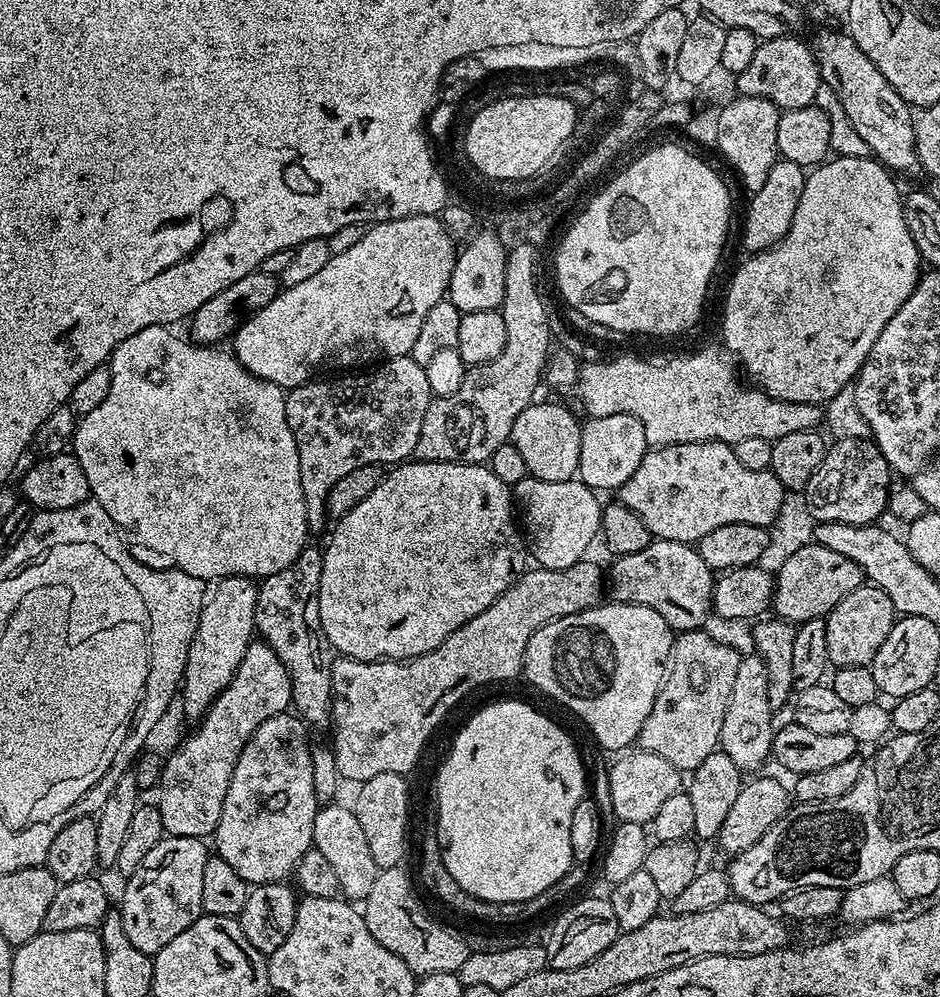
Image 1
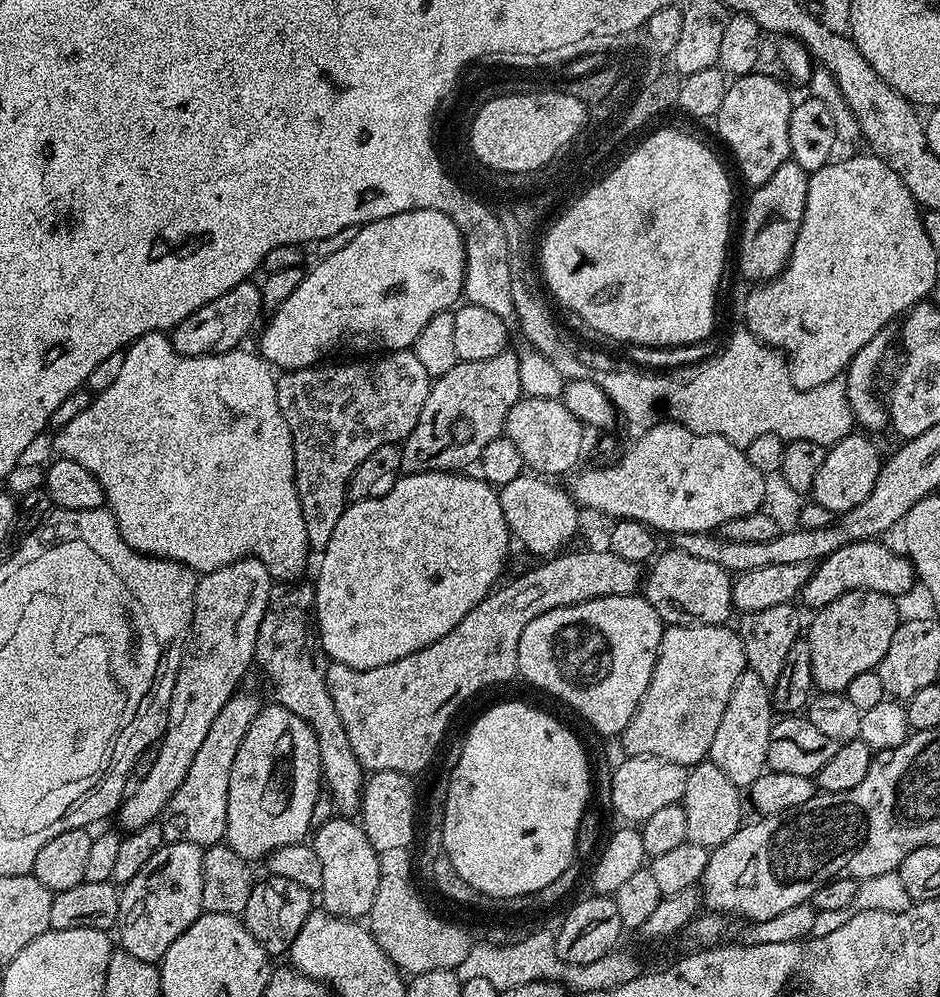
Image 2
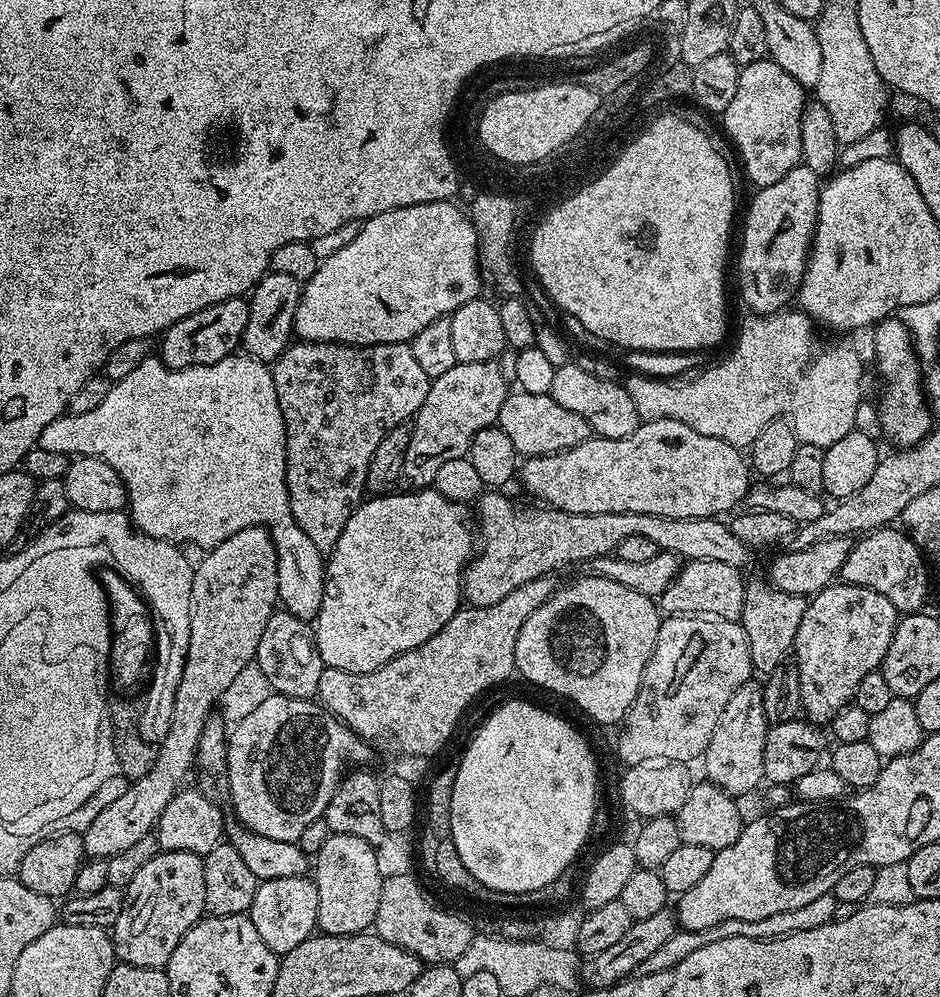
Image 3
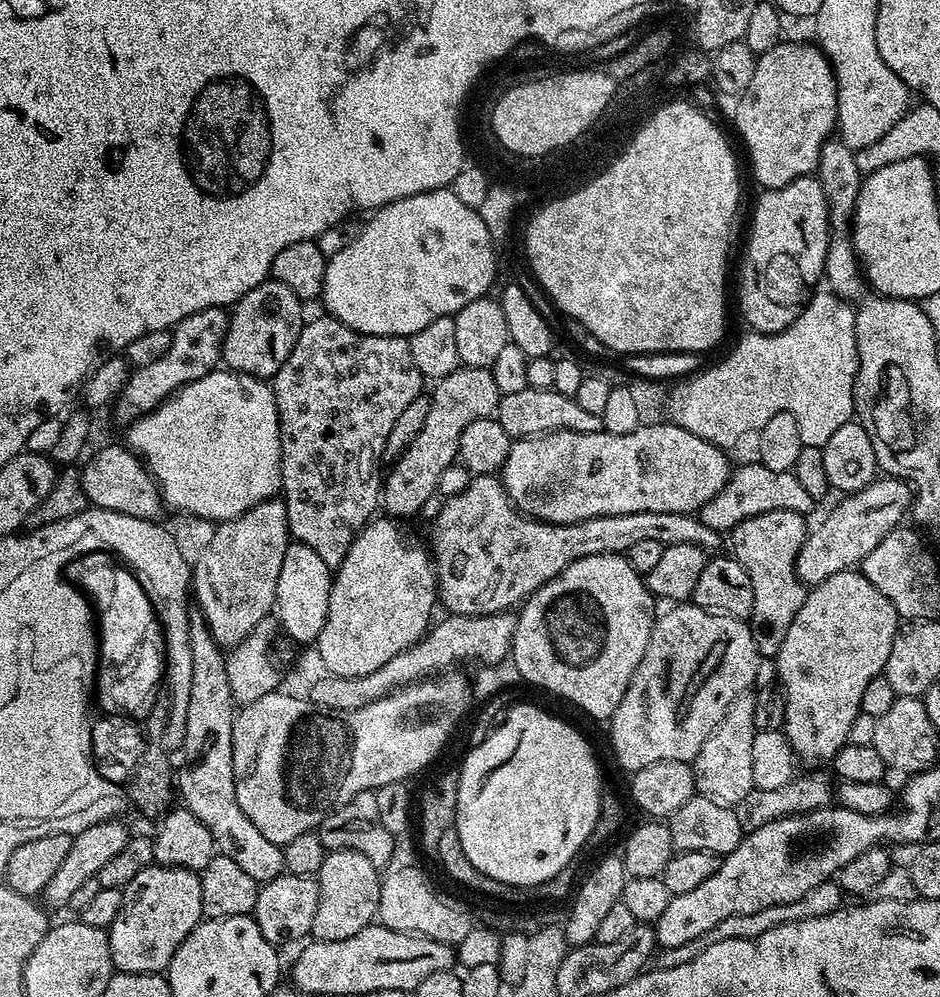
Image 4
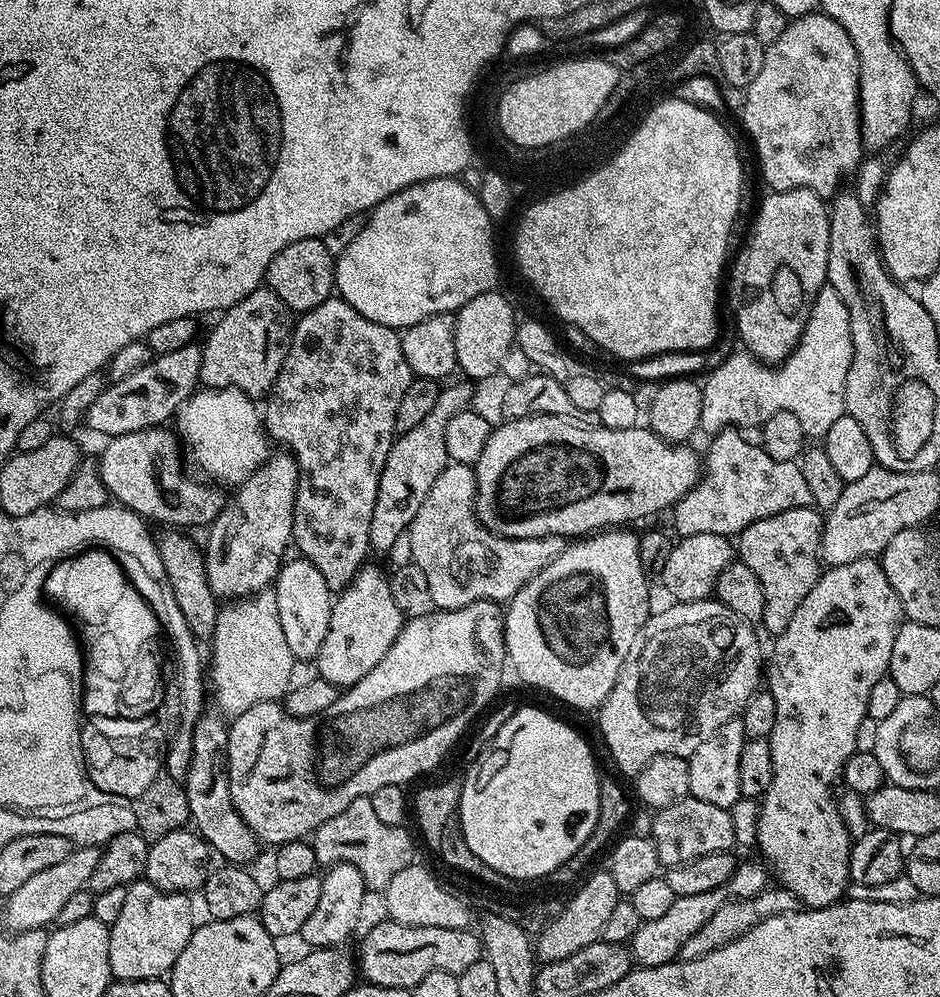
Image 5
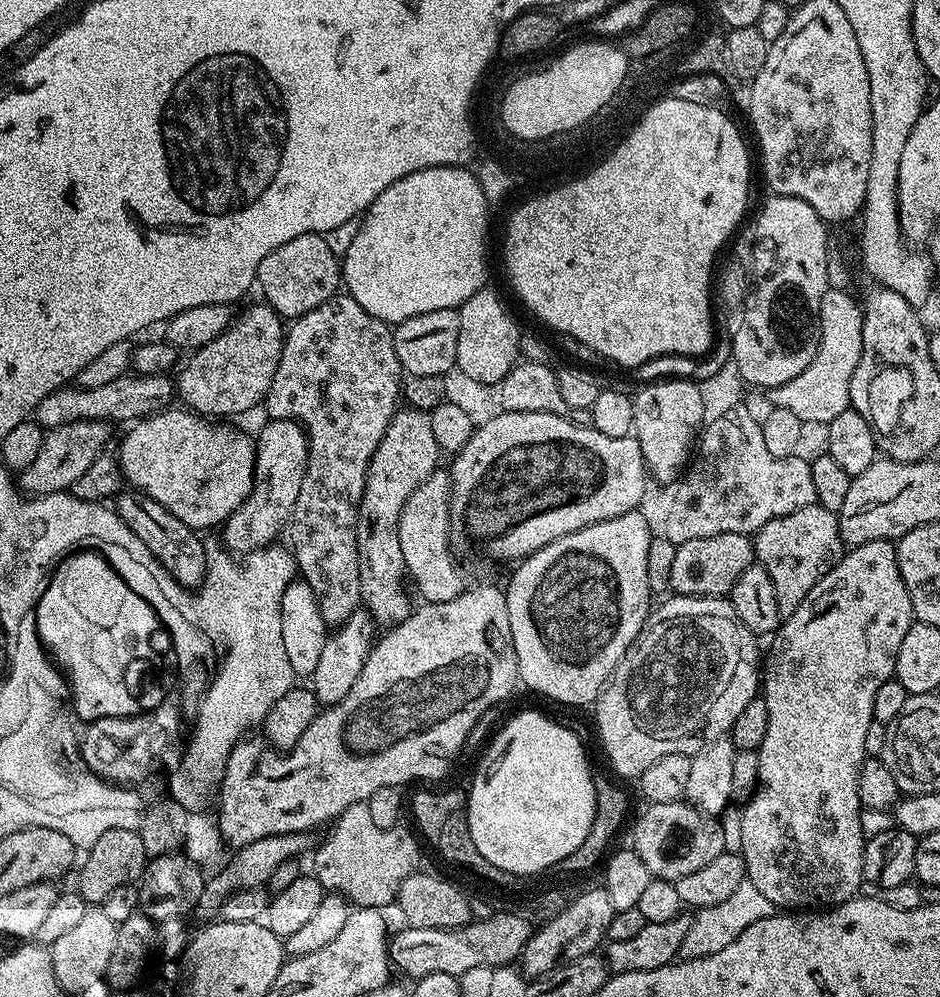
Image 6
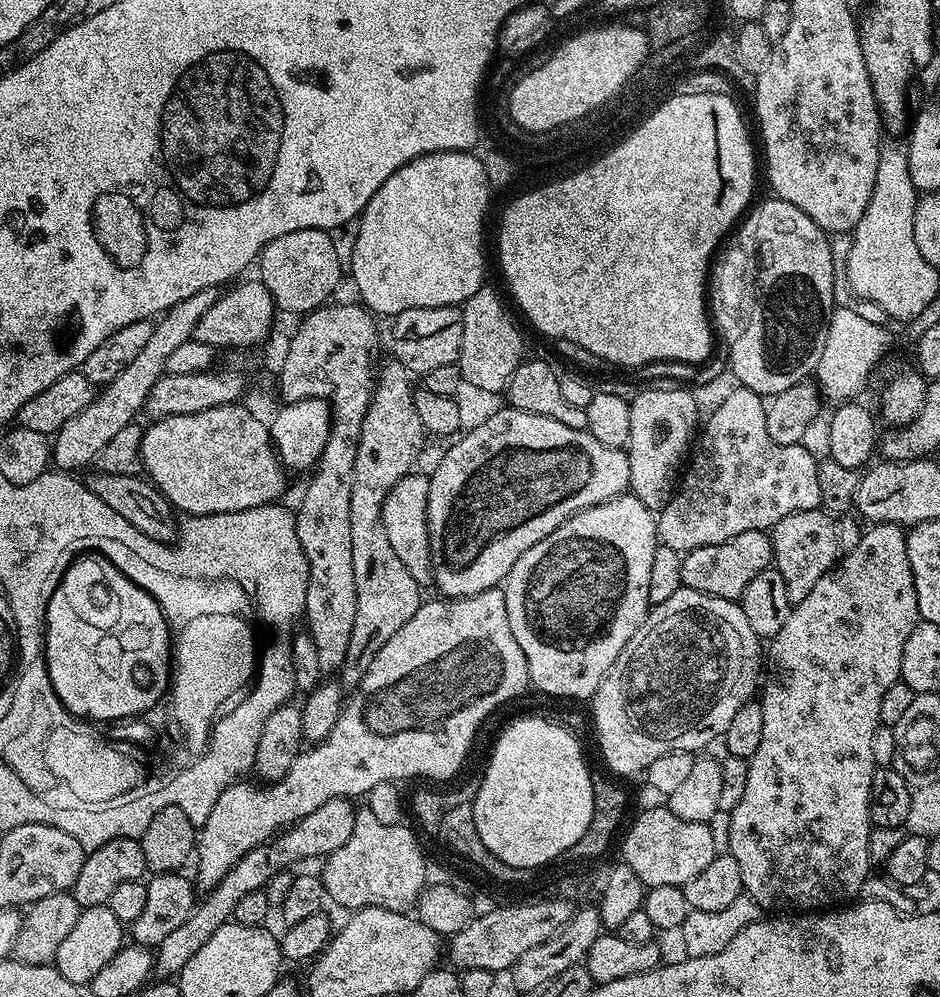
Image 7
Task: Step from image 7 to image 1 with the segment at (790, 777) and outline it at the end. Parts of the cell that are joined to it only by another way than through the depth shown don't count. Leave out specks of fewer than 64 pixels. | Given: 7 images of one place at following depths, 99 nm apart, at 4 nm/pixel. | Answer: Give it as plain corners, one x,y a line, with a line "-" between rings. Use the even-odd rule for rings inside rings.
861,586
855,588
842,602
834,606
834,610
828,613
824,620
826,626
826,650
828,651
829,665
836,668
845,668
846,666
868,666
871,665
874,654
886,642
886,634
896,625
898,613
894,602
890,602
890,594
886,594
880,588
875,586

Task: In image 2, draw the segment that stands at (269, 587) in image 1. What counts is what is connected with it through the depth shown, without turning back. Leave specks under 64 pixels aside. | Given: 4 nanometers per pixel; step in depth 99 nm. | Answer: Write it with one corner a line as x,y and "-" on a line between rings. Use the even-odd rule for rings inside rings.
280,582
273,587
270,594
270,602
268,603
268,609
266,614
262,618
260,623
260,629
258,630
258,638
256,639
256,655
254,657
255,663
260,664
262,671
268,675
268,680
272,683
272,692
274,695
275,703
280,704
286,710
290,710
290,714
298,714
298,718
302,718
311,728
314,730
314,736
318,738
318,752
320,754
320,770
322,773
322,780
325,785
328,784
330,789
330,795
334,803
336,804
336,811
341,817
352,818
359,813
360,800
364,796
364,781
366,779
366,770
358,762
358,754
354,754
354,746
350,746
350,738
346,738
346,726
342,726
342,718
338,718
338,709
334,707
334,698
330,698
330,690
326,686
326,670
330,663
328,655
324,653
324,647
320,641
320,629
316,626
316,590
311,583
304,584
305,582

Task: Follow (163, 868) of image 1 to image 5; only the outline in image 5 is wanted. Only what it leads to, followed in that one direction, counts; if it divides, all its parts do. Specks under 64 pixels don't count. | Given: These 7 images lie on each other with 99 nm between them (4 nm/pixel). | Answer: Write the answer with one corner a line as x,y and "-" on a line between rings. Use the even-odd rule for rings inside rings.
147,878
130,885
118,922
110,925
110,970
116,980
159,980
171,973
174,962
178,962
178,954
186,950
186,942
190,942
198,927
198,919
192,913
192,899
183,892
163,892

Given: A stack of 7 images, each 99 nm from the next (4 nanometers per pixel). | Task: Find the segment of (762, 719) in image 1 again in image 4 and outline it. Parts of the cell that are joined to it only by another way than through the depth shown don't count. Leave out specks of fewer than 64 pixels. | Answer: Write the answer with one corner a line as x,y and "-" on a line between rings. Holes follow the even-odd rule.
749,690
738,694
734,702
726,710
722,722
702,742
702,750
698,750
695,760
691,761
692,772
696,776
696,792
701,796
710,798
710,802
734,806
750,794
754,774
752,772
753,761
750,746
754,742
758,731
754,722
754,702
756,692

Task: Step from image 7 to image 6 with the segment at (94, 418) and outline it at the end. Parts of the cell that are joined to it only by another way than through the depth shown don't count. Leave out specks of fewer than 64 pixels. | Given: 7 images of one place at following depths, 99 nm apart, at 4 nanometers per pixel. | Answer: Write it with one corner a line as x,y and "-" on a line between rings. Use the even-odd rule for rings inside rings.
79,420
51,429
44,437
42,450
38,450
38,458
34,458
34,462
19,473
18,487
21,493
34,497
69,491
72,484
82,478
90,462
94,462
94,458
109,447
108,428
109,425
103,420

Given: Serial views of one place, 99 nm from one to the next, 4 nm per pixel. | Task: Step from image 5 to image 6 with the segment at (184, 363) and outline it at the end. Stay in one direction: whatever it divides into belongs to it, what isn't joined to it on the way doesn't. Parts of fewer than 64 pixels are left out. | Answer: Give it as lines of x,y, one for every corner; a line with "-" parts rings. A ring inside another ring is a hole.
129,374
114,382
106,382
106,386
94,386
93,388
65,386
54,390
50,394
46,394
46,398
42,398
42,402
38,402
34,419
45,430
66,426
70,422
79,420
135,422
144,419
145,416
153,416
155,412
165,411
173,403
172,396
174,400
174,380
171,375
138,376

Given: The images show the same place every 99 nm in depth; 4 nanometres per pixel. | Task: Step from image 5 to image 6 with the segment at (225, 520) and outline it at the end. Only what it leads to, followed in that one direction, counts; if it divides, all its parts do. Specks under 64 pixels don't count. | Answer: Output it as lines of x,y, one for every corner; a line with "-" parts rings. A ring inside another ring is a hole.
269,419
267,423
268,425
260,433
255,433
254,436
256,473
250,494
246,498
246,502
242,502
242,506
238,506
238,510
234,510
231,518
224,521
222,525
225,544
223,547
232,554
259,552
260,549
269,547
275,541
272,539
283,528
285,531
286,525
291,521
294,502
298,502
298,490
302,490
302,478
306,474
306,466
308,465
308,433
294,420

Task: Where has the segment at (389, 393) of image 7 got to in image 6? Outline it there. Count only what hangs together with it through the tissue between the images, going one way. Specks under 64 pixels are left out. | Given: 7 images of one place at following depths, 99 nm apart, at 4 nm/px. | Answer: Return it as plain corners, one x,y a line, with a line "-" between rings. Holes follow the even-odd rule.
401,407
392,416
390,426
386,426
386,434
382,434
382,442
378,442
378,450
374,450
374,458
368,463
368,477
364,493
360,499
358,510
358,578
360,579
360,598
363,607
381,629
387,630
402,623
414,610
414,604
408,601
408,592
404,589
406,573
402,558
402,545
398,542
398,518
402,514
402,506
430,474
437,471
436,464
442,459
438,442
434,442
434,433
430,427
427,412
420,412
417,408

